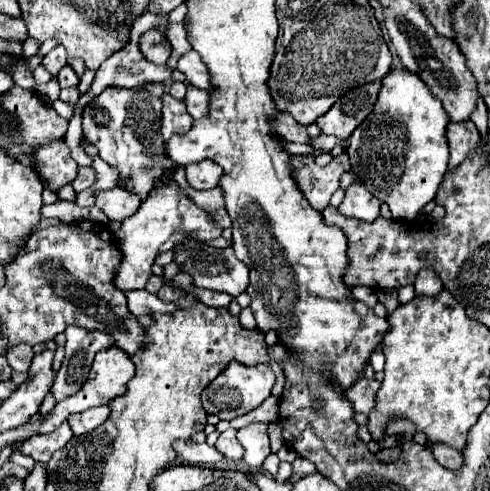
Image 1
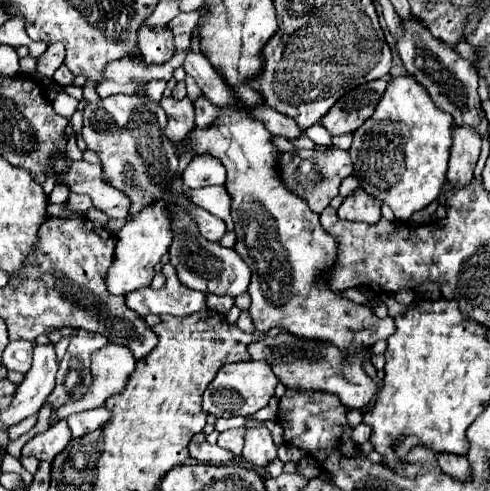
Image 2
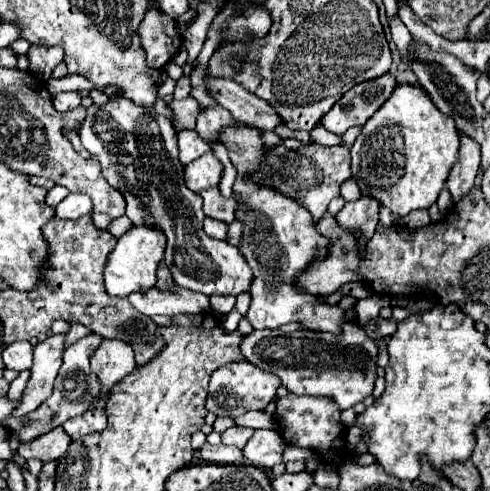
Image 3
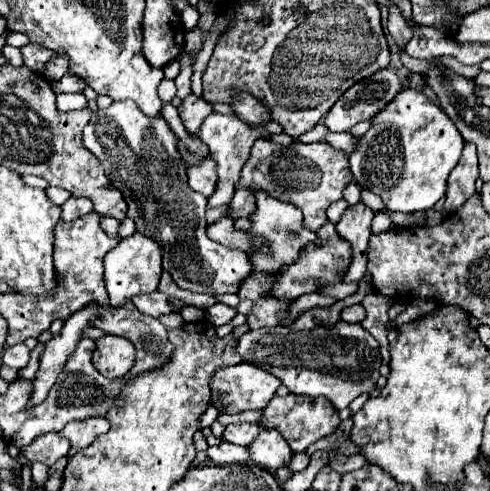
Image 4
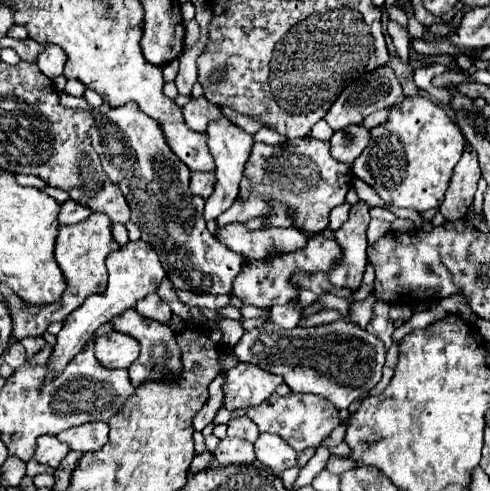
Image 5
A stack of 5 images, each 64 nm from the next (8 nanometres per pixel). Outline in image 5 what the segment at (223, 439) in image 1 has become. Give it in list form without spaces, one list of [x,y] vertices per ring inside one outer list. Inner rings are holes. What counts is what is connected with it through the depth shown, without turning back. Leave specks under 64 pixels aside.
[[[234,418],[228,422],[228,436],[230,438],[240,438],[240,440],[248,440],[254,442],[258,438],[258,428],[250,418]]]

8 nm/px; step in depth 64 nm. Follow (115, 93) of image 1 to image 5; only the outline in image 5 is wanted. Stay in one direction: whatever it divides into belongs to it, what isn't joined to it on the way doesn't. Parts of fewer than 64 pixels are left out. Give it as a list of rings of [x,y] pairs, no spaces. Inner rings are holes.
[[[128,102],[124,106],[110,108],[106,114],[96,114],[94,124],[88,130],[88,136],[90,136],[92,148],[98,152],[100,160],[102,160],[104,172],[108,174],[108,178],[112,176],[112,180],[116,180],[118,188],[126,196],[126,200],[130,204],[130,220],[136,222],[136,226],[142,232],[142,238],[148,240],[156,248],[162,268],[166,270],[172,284],[180,290],[192,290],[198,294],[230,294],[234,278],[240,274],[242,266],[246,264],[246,256],[224,248],[208,232],[206,220],[202,218],[206,200],[190,194],[190,190],[188,190],[190,170],[170,150],[160,124],[154,118],[140,112],[140,108],[134,102]]]

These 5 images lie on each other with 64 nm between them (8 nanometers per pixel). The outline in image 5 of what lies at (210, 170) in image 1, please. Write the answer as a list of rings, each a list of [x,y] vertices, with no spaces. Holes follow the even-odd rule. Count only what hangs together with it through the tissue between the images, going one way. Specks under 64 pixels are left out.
[[[192,172],[192,174],[190,174],[192,194],[202,196],[204,200],[214,192],[214,184],[216,184],[214,172]]]

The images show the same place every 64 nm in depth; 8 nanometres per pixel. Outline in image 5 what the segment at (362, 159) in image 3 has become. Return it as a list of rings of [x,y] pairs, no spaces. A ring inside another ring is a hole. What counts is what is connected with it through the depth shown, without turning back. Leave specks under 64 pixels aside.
[[[410,96],[390,108],[384,124],[370,130],[370,144],[354,160],[352,172],[372,186],[386,204],[426,212],[442,204],[464,144],[460,128],[438,104],[426,96]]]

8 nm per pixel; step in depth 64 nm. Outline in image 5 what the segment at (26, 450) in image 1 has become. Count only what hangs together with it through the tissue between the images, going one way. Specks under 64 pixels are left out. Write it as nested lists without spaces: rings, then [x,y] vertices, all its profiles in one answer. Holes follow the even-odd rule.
[[[38,436],[36,450],[34,450],[34,460],[40,462],[40,464],[56,468],[62,462],[62,458],[66,456],[68,450],[70,450],[68,444],[60,442],[56,436]]]

